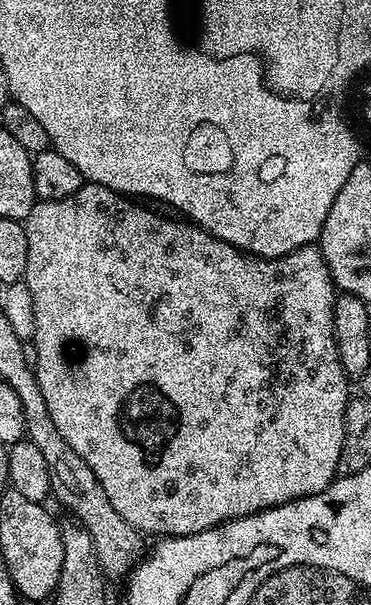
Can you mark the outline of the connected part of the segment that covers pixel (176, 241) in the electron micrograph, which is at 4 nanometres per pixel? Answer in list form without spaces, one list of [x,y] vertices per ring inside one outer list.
[[[86,182],[81,188],[74,190],[74,194],[70,194],[70,198],[37,202],[30,210],[27,220],[23,221],[28,247],[26,274],[23,280],[26,282],[26,286],[30,286],[30,294],[34,298],[34,338],[31,343],[38,350],[36,377],[42,395],[46,398],[46,407],[50,409],[50,418],[54,418],[54,426],[58,426],[58,434],[62,434],[62,438],[66,438],[66,442],[70,442],[70,447],[78,453],[78,458],[83,458],[86,466],[90,466],[90,470],[94,470],[94,478],[102,486],[102,490],[106,490],[106,498],[110,498],[110,506],[114,506],[114,510],[118,510],[118,514],[130,527],[141,534],[149,532],[152,538],[198,534],[202,530],[210,530],[214,526],[224,523],[225,520],[241,520],[243,516],[285,504],[291,500],[301,500],[326,490],[338,476],[336,467],[342,454],[344,415],[350,399],[350,393],[348,393],[350,377],[342,370],[342,362],[338,358],[338,346],[334,338],[332,305],[336,303],[338,292],[332,283],[332,275],[328,273],[328,267],[322,258],[319,247],[316,244],[307,244],[290,254],[267,260],[261,256],[253,256],[251,252],[241,252],[240,249],[230,246],[224,240],[219,240],[217,236],[210,235],[202,228],[197,228],[191,222],[185,222],[180,218],[171,220],[170,217],[163,216],[162,213],[155,212],[152,208],[143,208],[140,204],[143,203],[110,190],[106,186]]]

